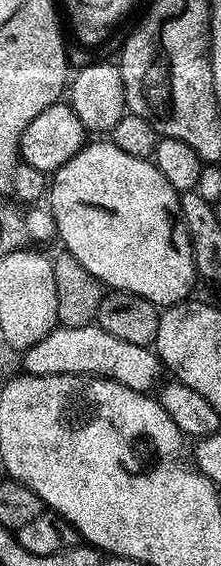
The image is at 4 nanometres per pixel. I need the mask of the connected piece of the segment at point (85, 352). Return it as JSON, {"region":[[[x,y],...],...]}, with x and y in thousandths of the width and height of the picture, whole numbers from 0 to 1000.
{"region":[[[443,572],[312,580],[267,576],[231,583],[167,608],[100,620],[100,652],[127,661],[222,664],[226,661],[389,661],[489,668],[529,678],[566,678],[620,693],[661,696],[706,687],[724,673],[729,641],[683,611],[584,608],[529,594],[493,594]]]}

